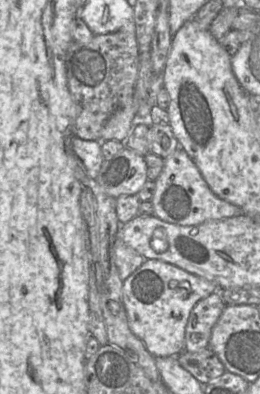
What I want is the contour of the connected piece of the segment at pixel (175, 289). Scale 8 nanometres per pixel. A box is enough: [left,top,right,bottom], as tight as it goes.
[122,259,218,357]

